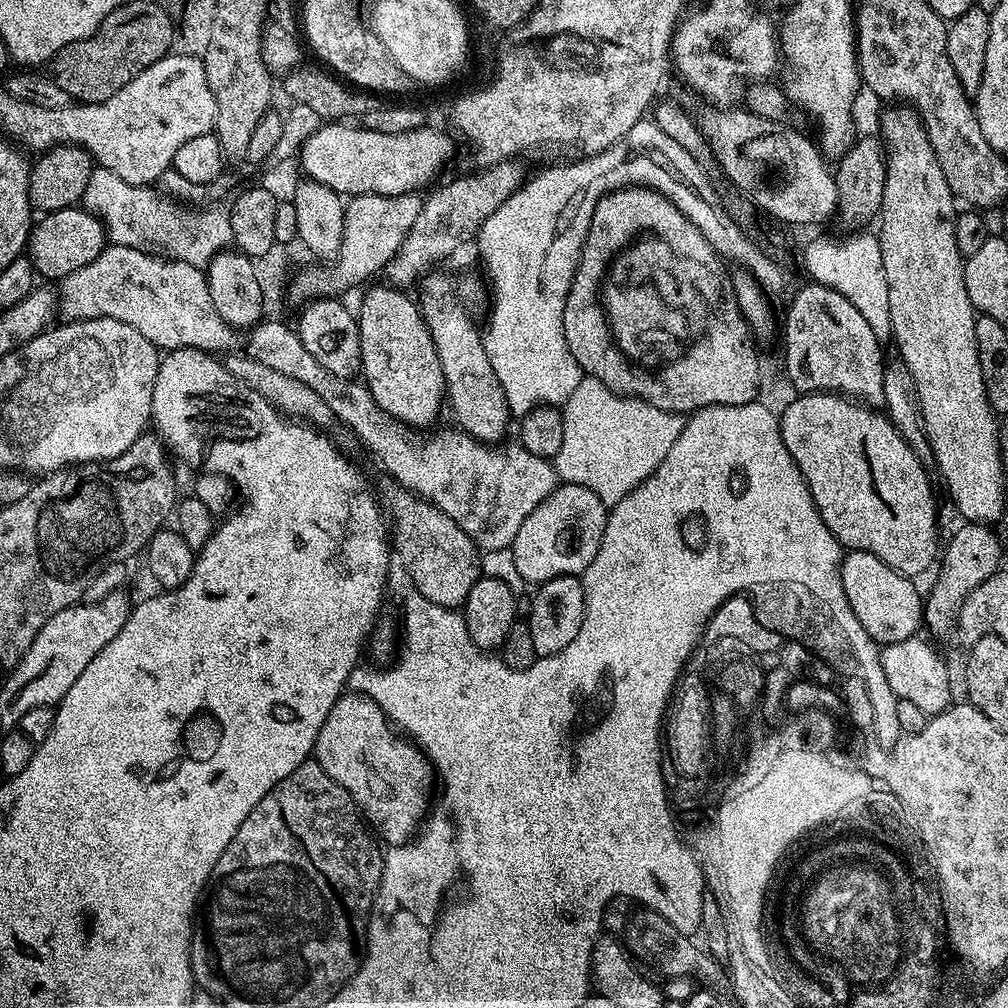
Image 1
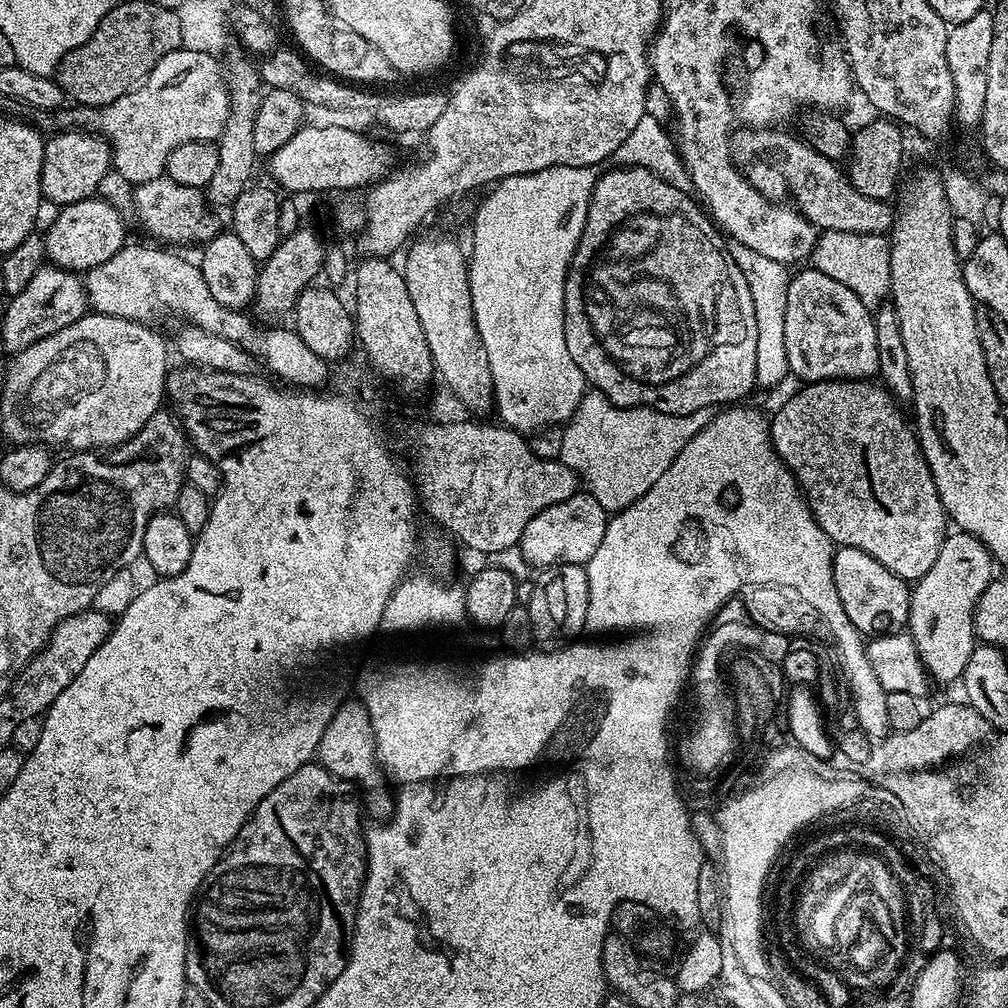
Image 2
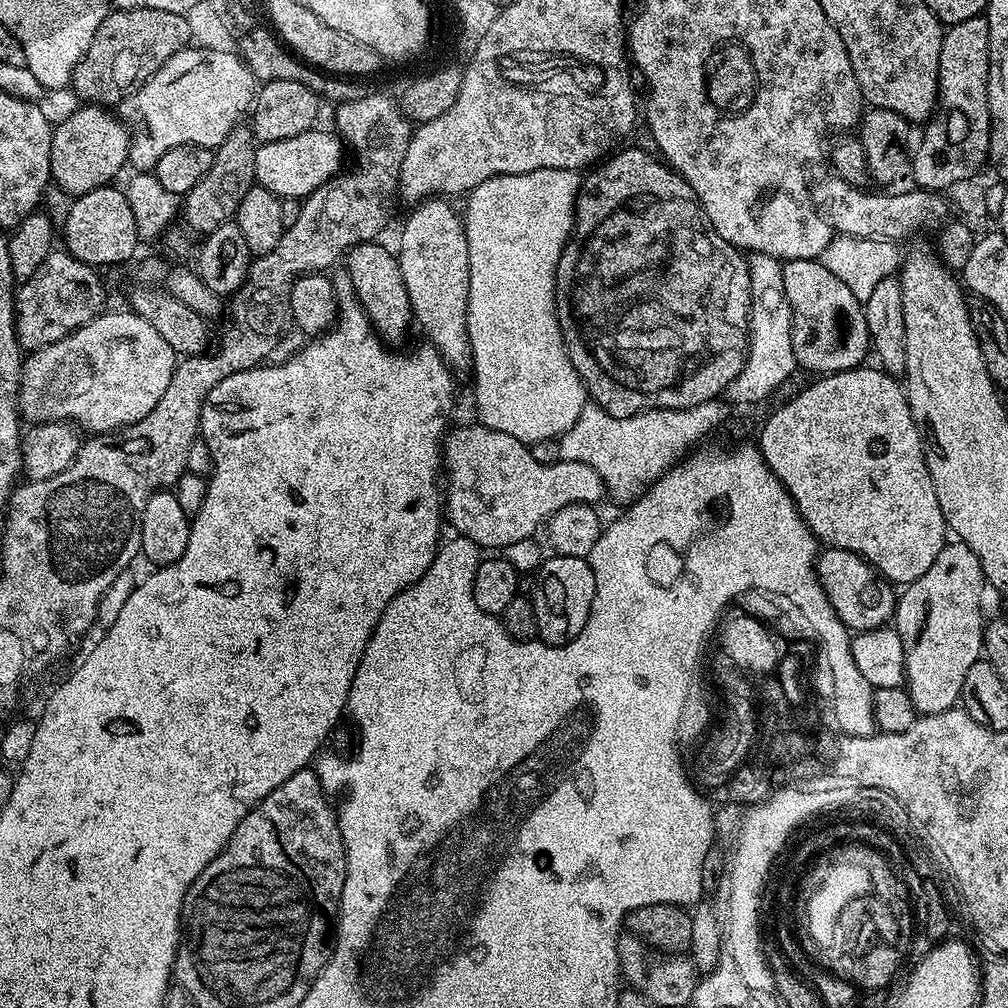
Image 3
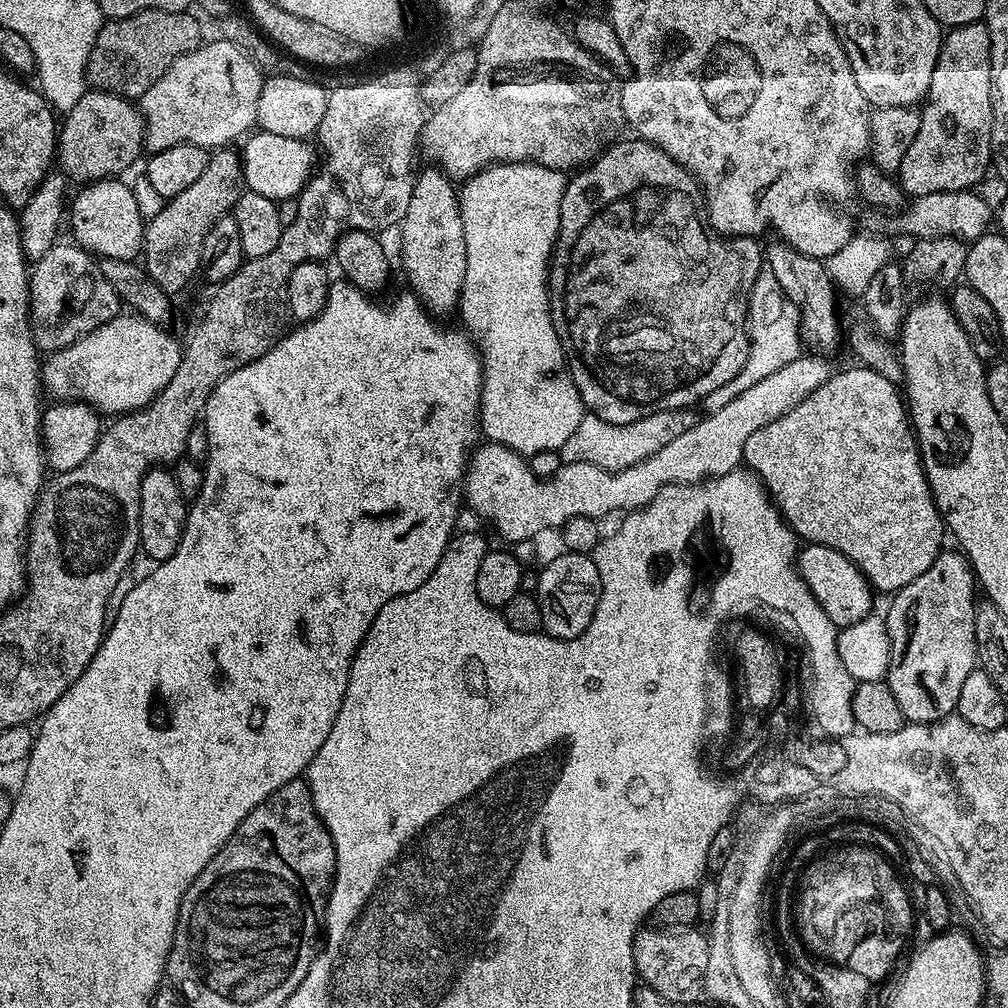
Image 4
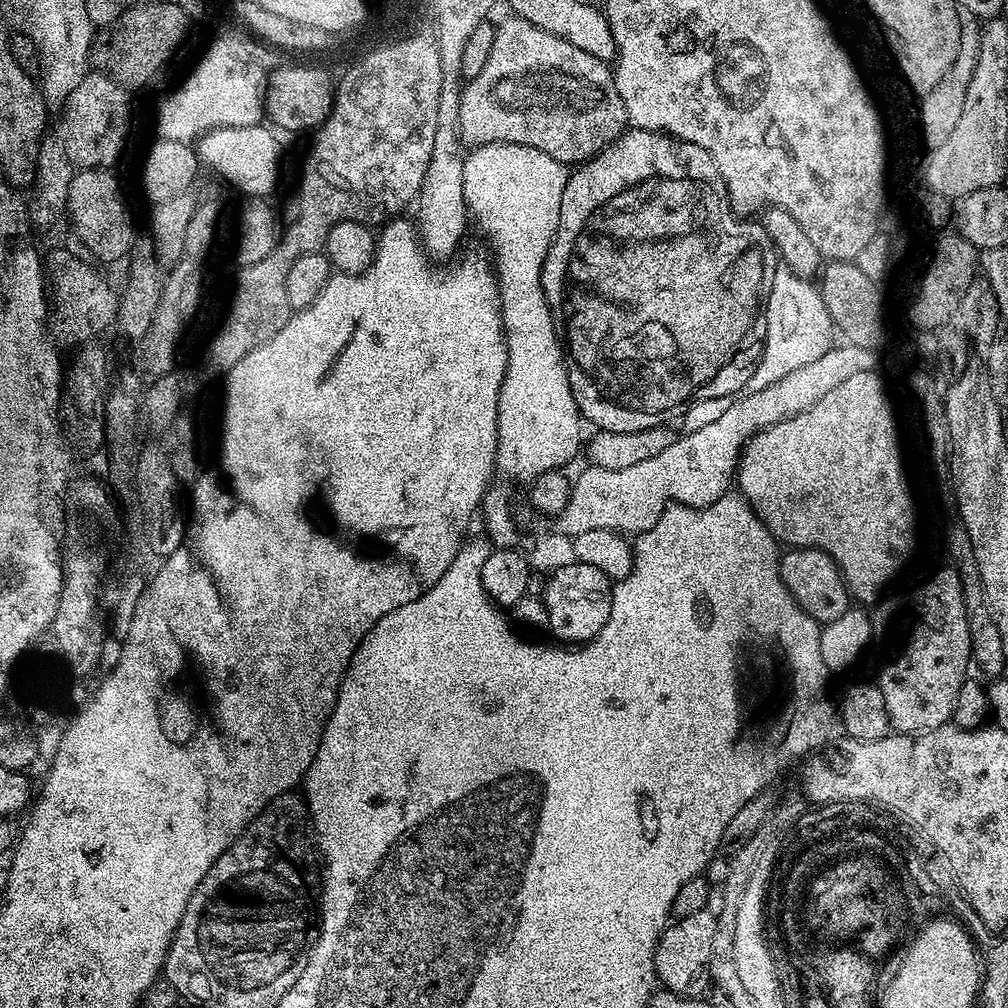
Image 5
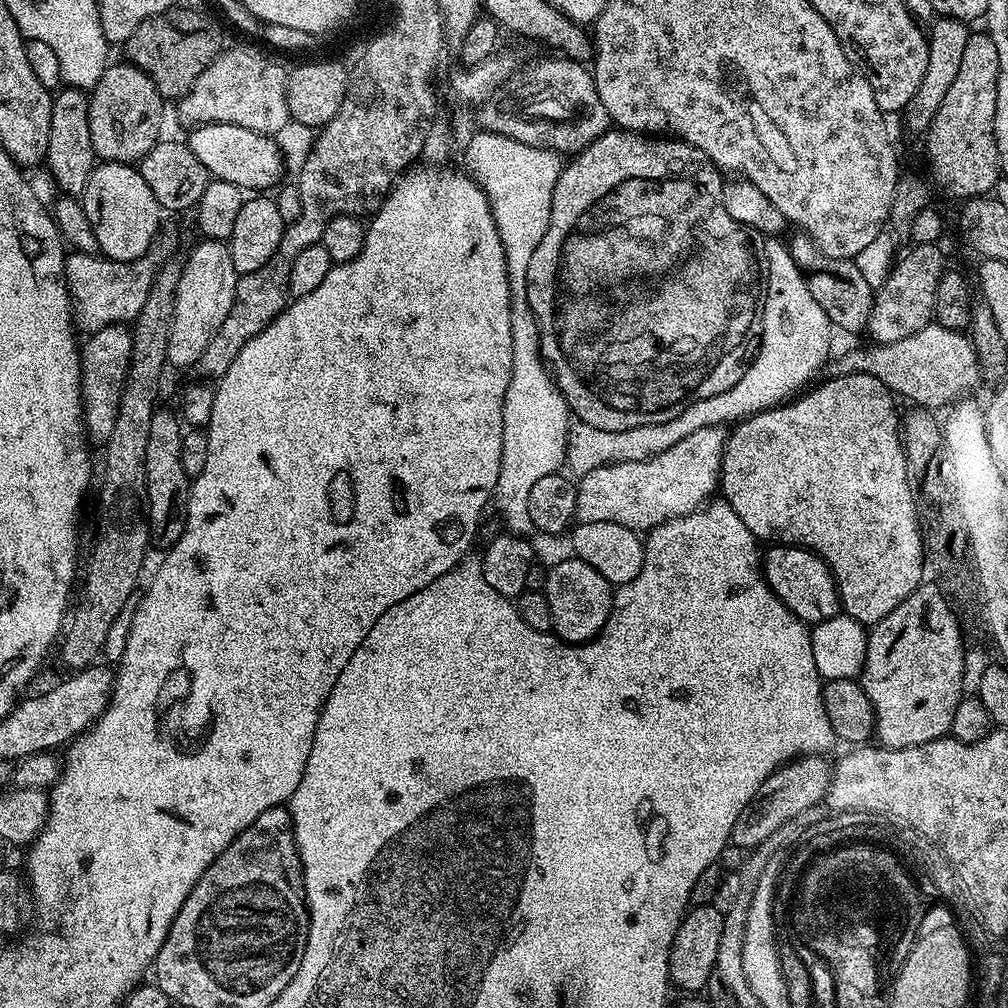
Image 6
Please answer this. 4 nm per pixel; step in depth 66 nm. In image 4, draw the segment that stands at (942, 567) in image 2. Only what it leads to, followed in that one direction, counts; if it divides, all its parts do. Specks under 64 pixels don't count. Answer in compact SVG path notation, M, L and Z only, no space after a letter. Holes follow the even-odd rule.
M959 550L941 551L938 558L926 570L891 597L892 605L886 611L888 625L888 674L886 683L909 724L933 724L953 715L958 694L966 678L977 671L978 663L975 642L975 612L978 603L978 581L967 556Z

